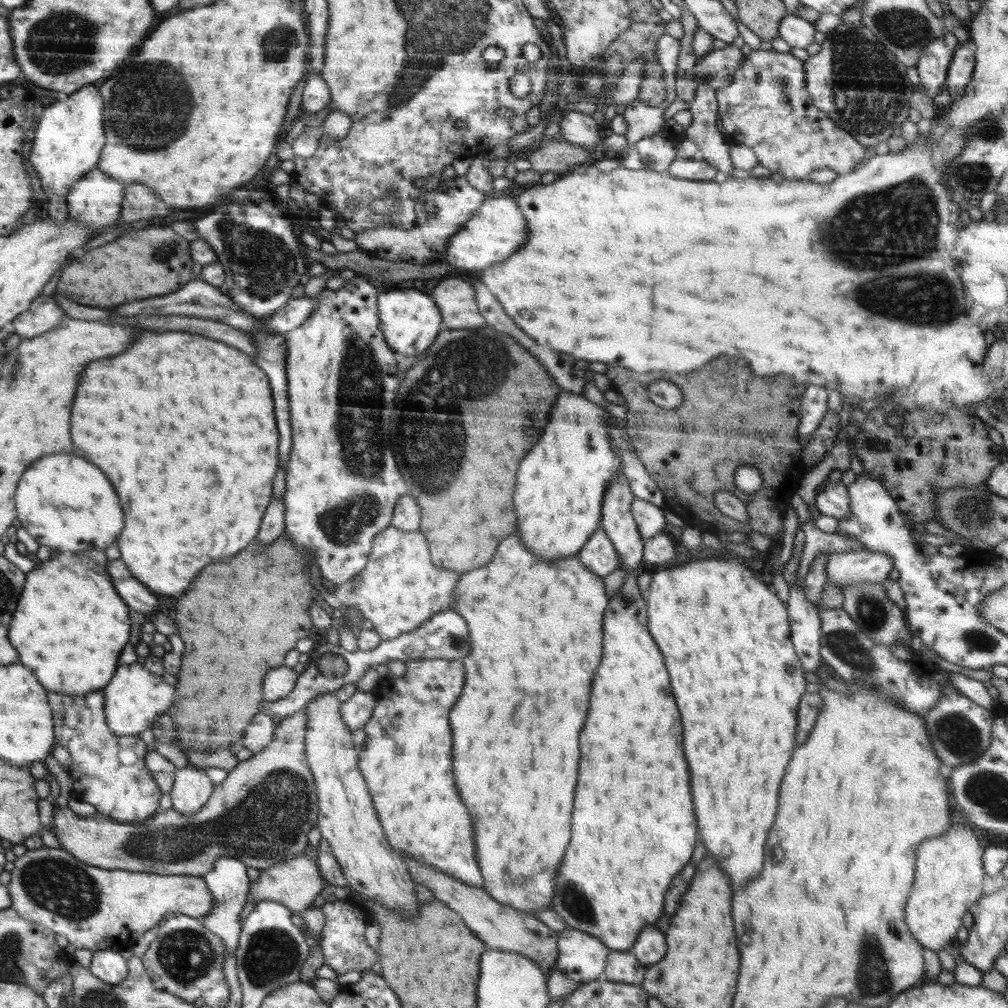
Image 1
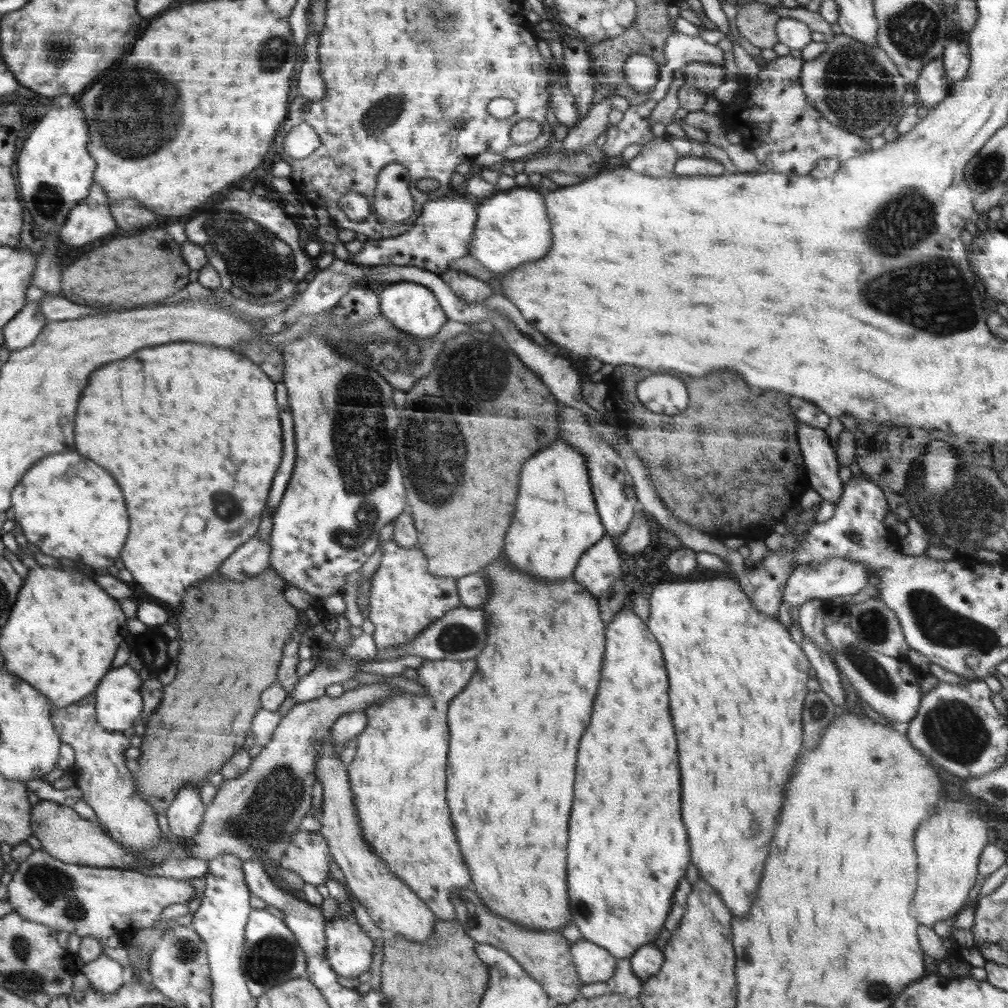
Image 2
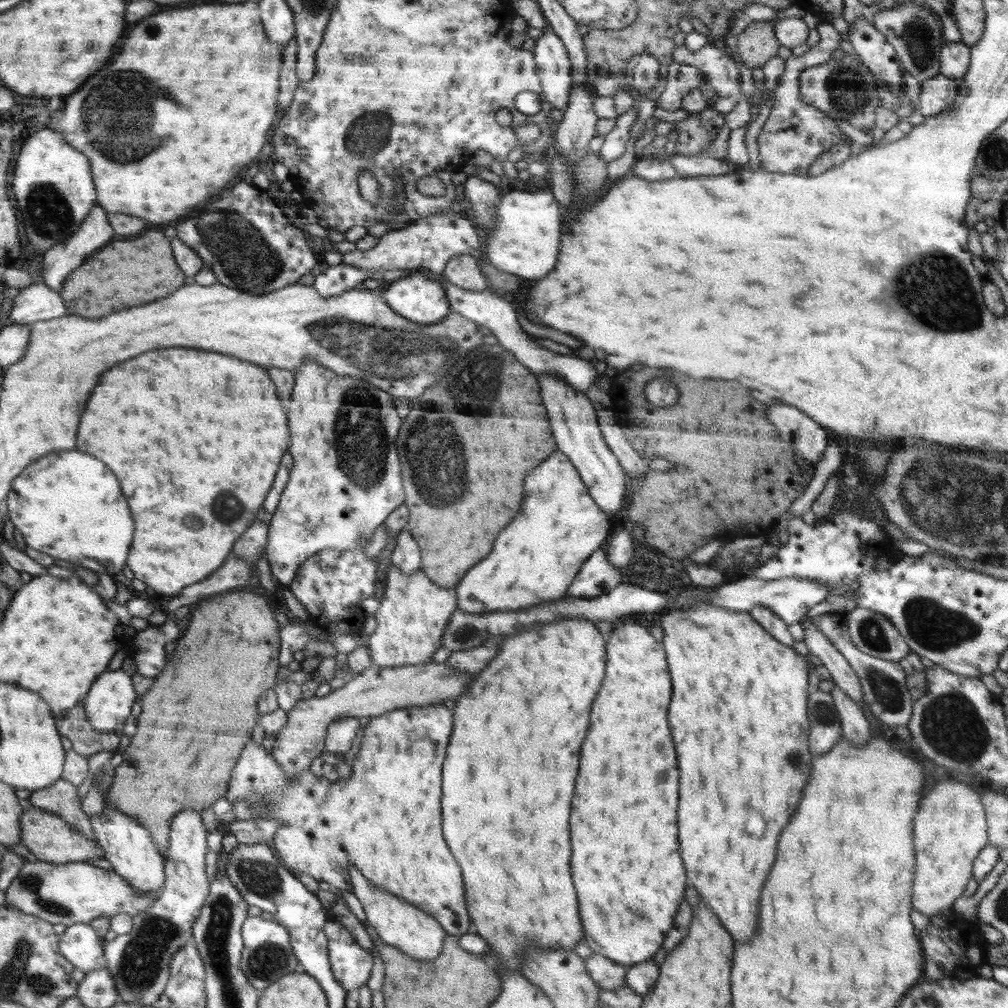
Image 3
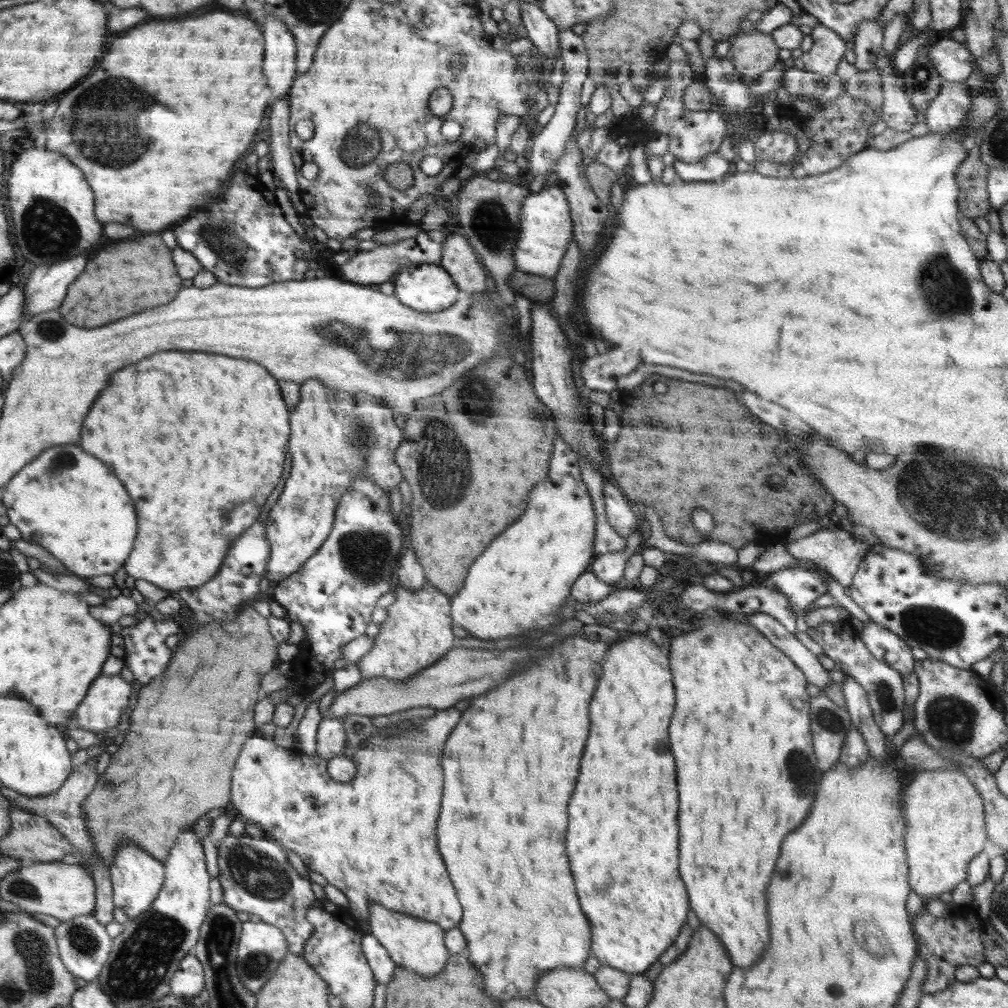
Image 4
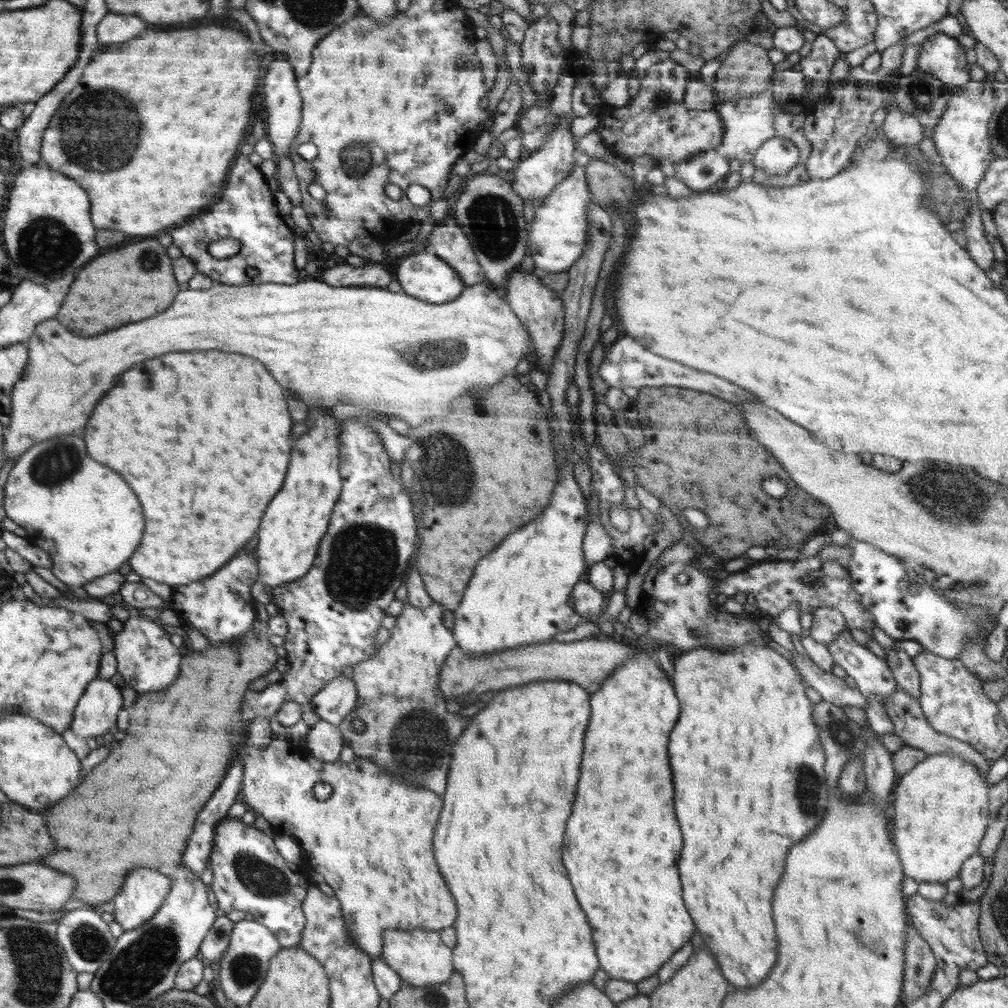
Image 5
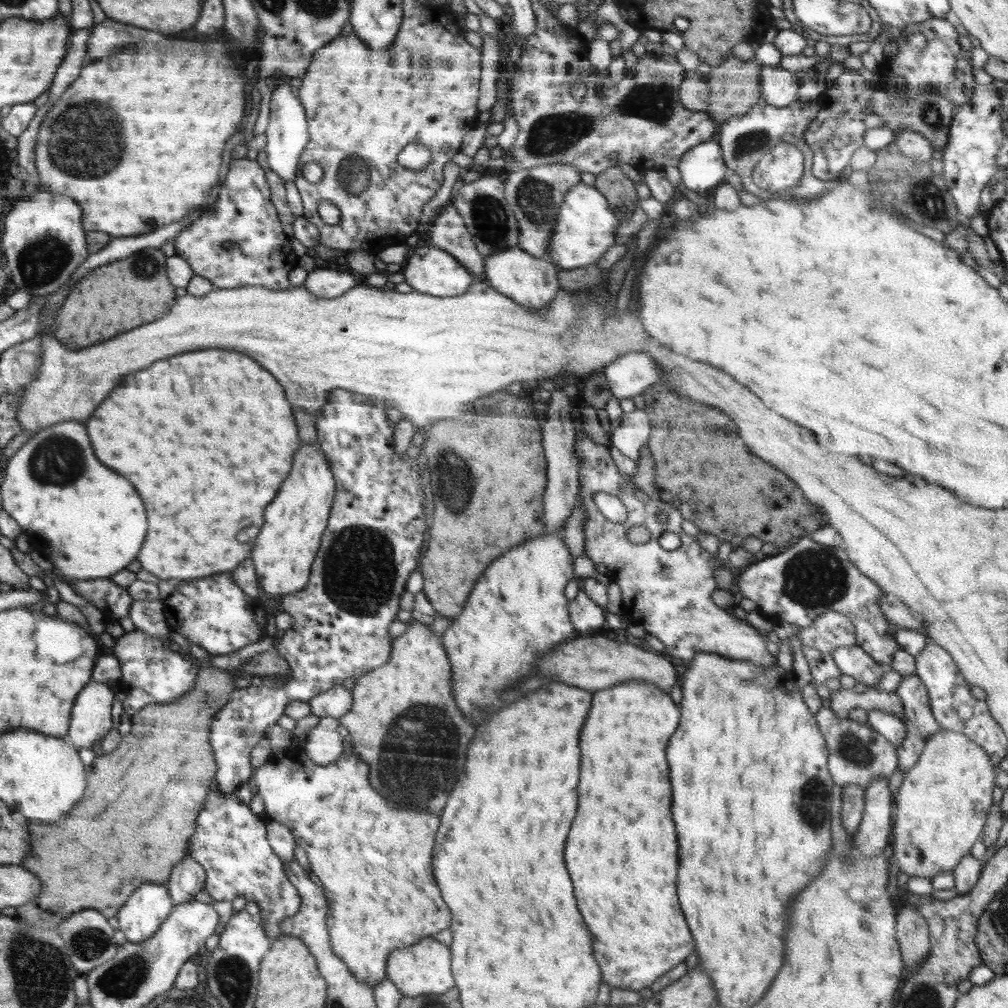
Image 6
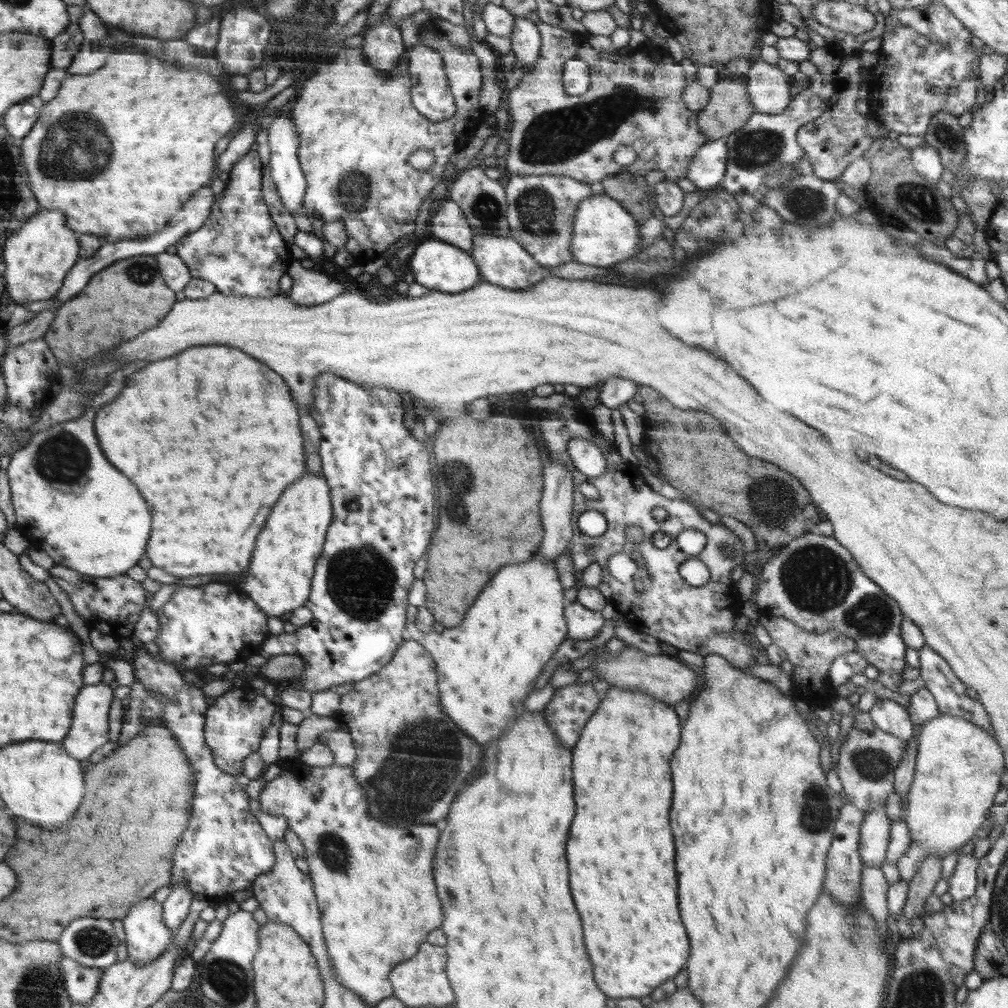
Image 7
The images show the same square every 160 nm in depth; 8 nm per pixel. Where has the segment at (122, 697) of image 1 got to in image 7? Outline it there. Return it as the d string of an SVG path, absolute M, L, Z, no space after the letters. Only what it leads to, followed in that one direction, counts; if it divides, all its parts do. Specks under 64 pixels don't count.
M100 682L86 685L78 697L78 710L73 710L73 722L63 740L70 755L78 760L88 759L109 741L109 708L114 690Z

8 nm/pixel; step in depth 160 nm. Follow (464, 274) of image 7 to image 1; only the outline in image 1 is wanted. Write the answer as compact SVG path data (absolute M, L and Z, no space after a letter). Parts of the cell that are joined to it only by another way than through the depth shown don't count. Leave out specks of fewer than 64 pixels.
M414 286L383 290L377 298L380 330L390 348L400 356L414 356L428 349L437 340L443 318L434 298Z

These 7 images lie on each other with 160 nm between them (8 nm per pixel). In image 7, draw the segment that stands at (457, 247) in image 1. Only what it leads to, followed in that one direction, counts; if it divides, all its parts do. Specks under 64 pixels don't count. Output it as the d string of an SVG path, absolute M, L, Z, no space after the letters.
M605 194L584 199L575 212L574 237L571 242L573 260L595 267L621 264L622 261L640 254L646 247L642 245L638 228L634 215L631 215L616 199L609 198Z

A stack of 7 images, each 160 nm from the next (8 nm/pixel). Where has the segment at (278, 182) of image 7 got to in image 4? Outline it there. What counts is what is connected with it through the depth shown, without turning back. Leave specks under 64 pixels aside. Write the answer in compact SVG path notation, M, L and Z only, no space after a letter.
M265 16L262 20L266 39L266 78L270 78L270 88L274 90L274 100L289 96L294 78L298 76L297 49L293 34L287 30L285 24L277 16Z

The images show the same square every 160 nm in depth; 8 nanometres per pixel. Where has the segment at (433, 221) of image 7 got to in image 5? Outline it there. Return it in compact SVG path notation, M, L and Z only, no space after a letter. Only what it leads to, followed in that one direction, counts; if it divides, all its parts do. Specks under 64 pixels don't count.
M453 214L433 228L429 241L435 254L455 268L466 288L484 282L485 270L478 264L476 251L470 248L470 240Z

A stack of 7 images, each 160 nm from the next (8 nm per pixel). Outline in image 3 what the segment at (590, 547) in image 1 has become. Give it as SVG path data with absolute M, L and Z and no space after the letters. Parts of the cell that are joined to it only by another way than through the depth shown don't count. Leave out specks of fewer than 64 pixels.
M598 550L582 566L574 577L568 595L580 599L602 597L610 590L617 589L624 582L620 568L612 567L606 560L605 550Z

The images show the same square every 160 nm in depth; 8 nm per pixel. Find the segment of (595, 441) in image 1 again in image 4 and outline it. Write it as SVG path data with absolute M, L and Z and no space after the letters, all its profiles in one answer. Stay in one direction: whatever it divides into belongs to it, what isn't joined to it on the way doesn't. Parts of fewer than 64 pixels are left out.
M558 435L554 441L554 454L550 461L550 482L534 490L534 502L526 510L526 518L516 522L470 566L462 590L453 601L453 619L456 626L468 630L474 638L496 640L535 630L537 635L546 633L550 626L561 622L561 610L570 596L570 586L592 562L594 542L594 509L592 499L582 480L576 454L571 446Z

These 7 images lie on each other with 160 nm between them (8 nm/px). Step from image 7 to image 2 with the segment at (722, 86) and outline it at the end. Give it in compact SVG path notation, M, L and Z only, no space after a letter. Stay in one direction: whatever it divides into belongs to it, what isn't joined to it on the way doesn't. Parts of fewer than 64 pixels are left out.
M750 1L738 7L736 28L752 46L761 50L772 49L779 42L775 26L780 19L771 6Z

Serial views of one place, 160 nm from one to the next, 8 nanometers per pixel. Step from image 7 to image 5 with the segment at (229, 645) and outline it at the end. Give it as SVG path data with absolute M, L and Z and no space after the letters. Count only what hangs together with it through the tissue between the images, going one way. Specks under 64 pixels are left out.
M242 550L242 556L228 562L226 570L218 570L214 578L191 582L188 585L170 586L172 597L171 609L176 616L193 626L212 646L239 642L256 623L256 600L250 594L252 584L260 578L258 571L258 550Z

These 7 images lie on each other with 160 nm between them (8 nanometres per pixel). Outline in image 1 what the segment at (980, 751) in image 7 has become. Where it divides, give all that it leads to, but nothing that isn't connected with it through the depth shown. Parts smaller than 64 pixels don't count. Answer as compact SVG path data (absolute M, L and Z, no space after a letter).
M963 820L951 825L944 834L923 840L918 847L914 884L906 901L906 924L923 947L938 952L946 946L950 947L952 939L957 938L956 933L962 926L964 914L969 912L975 902L983 896L982 881L986 875L983 869L984 849L974 830Z

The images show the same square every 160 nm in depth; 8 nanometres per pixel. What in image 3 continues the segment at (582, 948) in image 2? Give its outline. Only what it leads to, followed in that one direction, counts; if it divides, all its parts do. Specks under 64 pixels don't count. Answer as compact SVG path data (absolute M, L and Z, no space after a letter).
M594 954L585 960L585 966L600 989L616 990L625 984L627 971L624 965L605 956Z

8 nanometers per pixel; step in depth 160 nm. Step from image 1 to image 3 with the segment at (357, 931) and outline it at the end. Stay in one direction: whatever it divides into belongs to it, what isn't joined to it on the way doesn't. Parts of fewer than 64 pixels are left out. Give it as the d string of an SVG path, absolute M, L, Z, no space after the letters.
M340 921L325 922L324 930L329 937L329 961L334 978L345 987L349 995L355 994L360 986L367 984L374 956L356 941L351 932L346 930L343 924L340 924Z

